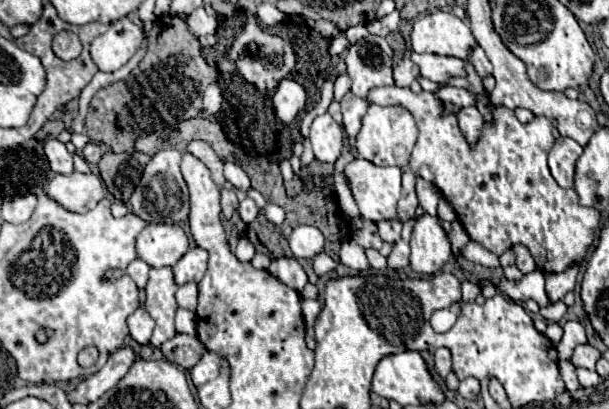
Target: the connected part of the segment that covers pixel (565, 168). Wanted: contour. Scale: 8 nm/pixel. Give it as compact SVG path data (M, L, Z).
M559 137L553 149L549 151L549 169L553 179L561 187L573 187L575 163L581 153L583 153L583 147L569 137Z

